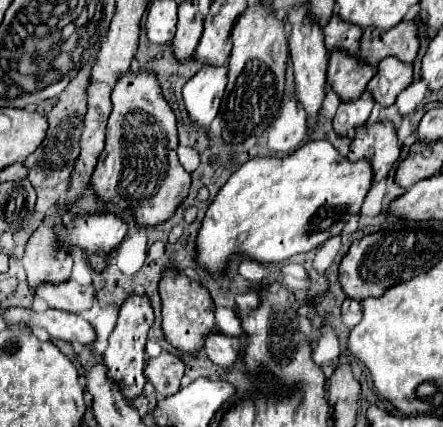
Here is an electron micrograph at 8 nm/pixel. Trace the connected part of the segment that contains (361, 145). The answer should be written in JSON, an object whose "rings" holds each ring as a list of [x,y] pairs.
{"rings":[[[377,122],[371,126],[361,126],[351,142],[349,160],[367,160],[373,168],[373,182],[379,182],[389,174],[395,160],[399,158],[401,146],[391,122]]]}

